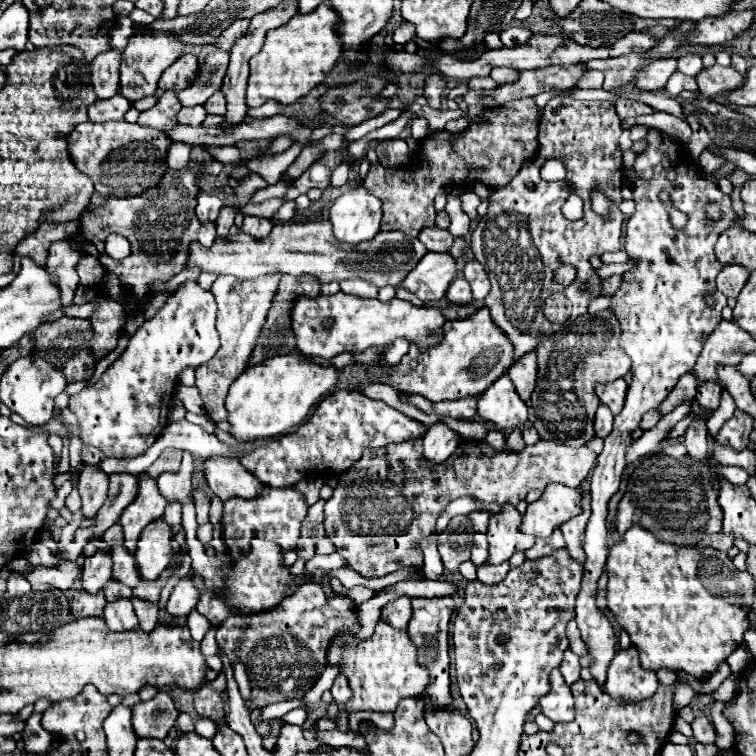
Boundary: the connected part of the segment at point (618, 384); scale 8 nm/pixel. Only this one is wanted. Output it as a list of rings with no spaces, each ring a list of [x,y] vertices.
[[[621,379],[613,381],[613,383],[597,383],[595,391],[597,391],[597,397],[601,399],[601,403],[605,403],[613,411],[613,415],[617,415],[625,401],[627,383]]]

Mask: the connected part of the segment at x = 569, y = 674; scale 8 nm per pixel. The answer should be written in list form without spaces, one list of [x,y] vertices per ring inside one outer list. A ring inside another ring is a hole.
[[[571,649],[565,651],[565,657],[563,657],[563,663],[561,663],[559,671],[561,671],[561,675],[563,675],[563,679],[565,679],[567,685],[573,685],[579,679],[581,663],[579,663],[579,657]]]

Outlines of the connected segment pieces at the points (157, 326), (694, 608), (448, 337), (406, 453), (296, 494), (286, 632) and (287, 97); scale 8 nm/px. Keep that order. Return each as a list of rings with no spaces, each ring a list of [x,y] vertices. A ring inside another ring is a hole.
[[[195,281],[183,283],[177,291],[173,291],[165,305],[147,319],[129,339],[125,351],[107,367],[101,375],[99,383],[83,389],[81,393],[69,399],[69,409],[77,415],[79,421],[79,437],[83,443],[101,449],[107,457],[137,457],[143,455],[161,435],[163,427],[169,423],[169,405],[173,399],[173,389],[177,385],[177,377],[187,367],[199,367],[207,363],[219,347],[219,333],[215,329],[217,305],[211,291],[205,291]]]
[[[633,525],[619,543],[609,547],[605,571],[609,577],[605,593],[607,607],[615,615],[617,623],[629,633],[631,643],[637,645],[645,669],[657,671],[667,667],[673,671],[681,669],[693,677],[703,677],[705,673],[713,673],[717,665],[743,643],[743,633],[749,623],[745,621],[747,613],[741,607],[753,603],[755,579],[745,575],[745,571],[735,569],[725,551],[665,543],[651,531]]]
[[[481,307],[471,317],[447,319],[443,325],[443,341],[427,349],[427,359],[425,351],[411,345],[409,353],[401,359],[395,371],[383,377],[383,383],[389,383],[403,393],[419,393],[429,401],[465,399],[479,395],[485,387],[489,387],[489,383],[507,373],[513,357],[513,343],[491,319],[489,307]]]
[[[421,437],[387,445],[381,451],[385,455],[379,455],[377,463],[377,451],[365,449],[361,459],[339,475],[339,485],[325,503],[327,537],[335,543],[337,553],[347,559],[347,565],[363,577],[383,577],[401,567],[421,567],[419,539],[435,531],[437,517],[453,499],[469,495],[485,505],[505,503],[507,499],[517,505],[531,489],[543,491],[547,483],[579,487],[589,477],[597,457],[587,447],[573,449],[545,439],[527,445],[523,451],[497,451],[481,441],[461,443],[439,467],[423,457]],[[465,451],[483,453],[467,455]]]
[[[265,485],[263,491],[253,499],[231,497],[229,501],[225,501],[225,509],[223,509],[223,517],[221,517],[227,553],[231,555],[233,561],[239,561],[243,555],[249,553],[251,539],[255,539],[255,537],[277,543],[283,553],[295,551],[297,539],[299,539],[299,529],[307,517],[307,509],[309,509],[309,505],[305,501],[305,495],[301,491],[297,491],[295,487],[275,489],[275,487]]]
[[[305,581],[291,597],[285,597],[271,611],[259,615],[231,615],[219,625],[217,643],[231,663],[233,655],[241,655],[253,683],[253,705],[265,707],[301,697],[317,681],[327,667],[325,651],[331,639],[345,629],[359,631],[357,613],[357,605],[349,595],[333,591],[333,595],[327,597],[323,583]]]
[[[321,3],[317,11],[309,15],[295,15],[283,27],[271,29],[263,49],[251,59],[247,107],[259,107],[267,99],[275,99],[283,105],[293,105],[315,85],[323,83],[343,53],[337,25],[341,25],[339,13],[331,5]]]

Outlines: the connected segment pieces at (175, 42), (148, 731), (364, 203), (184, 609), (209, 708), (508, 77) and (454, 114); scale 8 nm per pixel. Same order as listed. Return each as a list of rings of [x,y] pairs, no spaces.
[[[139,33],[133,35],[127,43],[127,47],[123,49],[123,59],[121,59],[121,93],[129,99],[129,101],[139,101],[143,97],[155,95],[159,89],[159,77],[161,73],[173,65],[183,53],[185,53],[187,43],[183,43],[183,39],[175,33]]]
[[[159,691],[151,701],[141,701],[133,707],[133,729],[137,737],[165,739],[167,731],[177,721],[177,707],[169,693]]]
[[[353,187],[349,193],[333,201],[329,221],[335,239],[341,243],[357,245],[369,241],[379,233],[381,201],[363,187]]]
[[[187,575],[179,579],[179,583],[173,587],[171,597],[167,601],[167,611],[175,617],[187,615],[191,609],[195,609],[199,603],[199,589],[193,585],[193,575]]]
[[[219,673],[215,681],[203,683],[195,691],[195,709],[201,717],[209,717],[213,721],[225,721],[221,693],[225,691],[225,675]]]
[[[495,67],[491,71],[491,79],[495,79],[499,85],[501,83],[513,83],[517,79],[517,71],[509,69],[509,67]]]
[[[423,107],[423,113],[425,113],[425,119],[429,121],[429,127],[435,127],[435,129],[445,129],[445,123],[451,121],[451,119],[457,119],[461,117],[461,109],[457,111],[447,111],[447,109],[431,109],[431,107]]]

